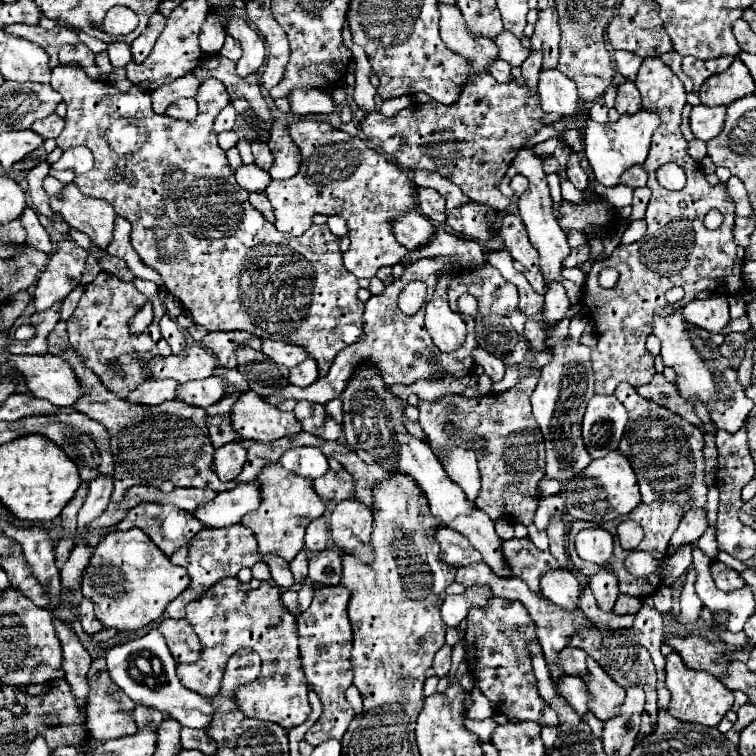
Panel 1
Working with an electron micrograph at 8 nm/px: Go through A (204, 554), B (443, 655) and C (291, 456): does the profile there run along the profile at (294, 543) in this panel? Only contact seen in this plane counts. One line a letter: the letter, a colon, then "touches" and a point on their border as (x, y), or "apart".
A: touches (256, 545)
B: apart
C: touches (293, 473)

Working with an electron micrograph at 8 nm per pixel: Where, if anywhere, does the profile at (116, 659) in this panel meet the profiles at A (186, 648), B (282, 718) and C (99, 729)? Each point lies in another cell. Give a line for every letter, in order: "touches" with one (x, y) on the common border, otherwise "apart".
A: touches (166, 645)
B: touches (186, 686)
C: touches (114, 682)

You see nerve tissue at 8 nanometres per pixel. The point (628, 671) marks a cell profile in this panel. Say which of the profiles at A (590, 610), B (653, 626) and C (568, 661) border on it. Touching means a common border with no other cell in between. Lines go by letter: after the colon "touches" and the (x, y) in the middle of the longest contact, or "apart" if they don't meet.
A: touches (611, 628)
B: touches (652, 662)
C: touches (580, 648)

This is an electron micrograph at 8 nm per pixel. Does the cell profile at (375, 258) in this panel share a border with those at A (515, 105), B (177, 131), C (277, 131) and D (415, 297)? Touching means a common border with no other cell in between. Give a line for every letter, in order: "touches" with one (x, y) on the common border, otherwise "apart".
A: touches (387, 158)
B: touches (290, 235)
C: touches (298, 153)
D: apart

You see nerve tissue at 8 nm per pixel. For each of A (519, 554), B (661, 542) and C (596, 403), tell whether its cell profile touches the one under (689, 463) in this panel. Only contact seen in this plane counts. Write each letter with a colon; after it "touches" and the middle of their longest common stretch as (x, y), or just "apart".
A: apart
B: touches (664, 501)
C: touches (627, 416)

